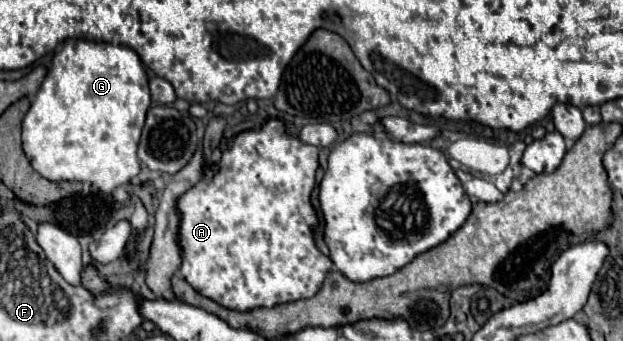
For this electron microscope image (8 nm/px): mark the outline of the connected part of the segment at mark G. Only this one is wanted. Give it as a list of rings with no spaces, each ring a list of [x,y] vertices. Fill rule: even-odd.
[[[67,39],[61,49],[57,51],[55,59],[53,59],[53,67],[49,69],[43,85],[37,91],[35,101],[31,103],[25,119],[23,119],[23,151],[27,155],[27,159],[31,161],[31,167],[43,175],[49,181],[87,181],[93,190],[103,194],[110,195],[115,187],[129,183],[135,175],[139,175],[139,159],[137,159],[137,145],[139,145],[139,137],[141,137],[141,129],[145,123],[145,113],[149,109],[151,97],[149,97],[149,87],[147,87],[147,75],[145,69],[141,65],[139,55],[135,55],[133,49],[123,47],[123,45],[111,45],[111,43],[95,43],[95,41],[87,41],[87,39]]]

